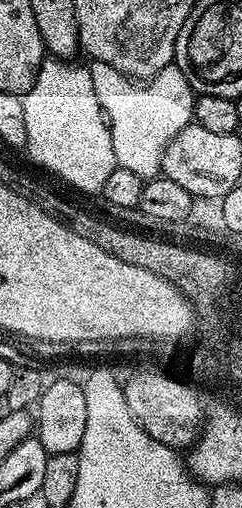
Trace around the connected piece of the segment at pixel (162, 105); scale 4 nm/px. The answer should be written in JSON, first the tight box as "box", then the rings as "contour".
{"box":[87,60,196,178],"contour":[[[92,60],[87,68],[101,110],[106,114],[117,165],[134,170],[141,178],[161,175],[160,163],[166,146],[194,120],[192,108],[196,96],[186,82],[186,74],[180,68],[169,66],[151,80],[140,83],[114,70],[114,66],[106,66],[106,62]]]}

